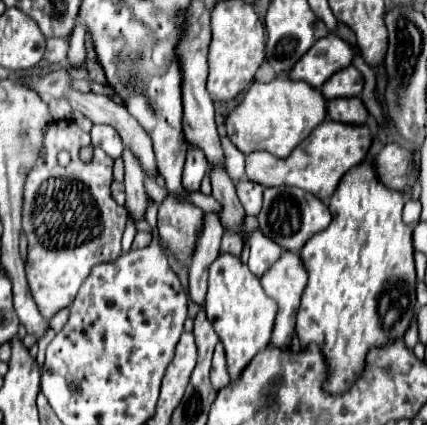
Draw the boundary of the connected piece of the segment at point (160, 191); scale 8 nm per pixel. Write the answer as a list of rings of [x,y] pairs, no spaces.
[[[161,175],[157,179],[146,176],[144,178],[144,187],[147,195],[158,204],[161,204],[169,193]]]

